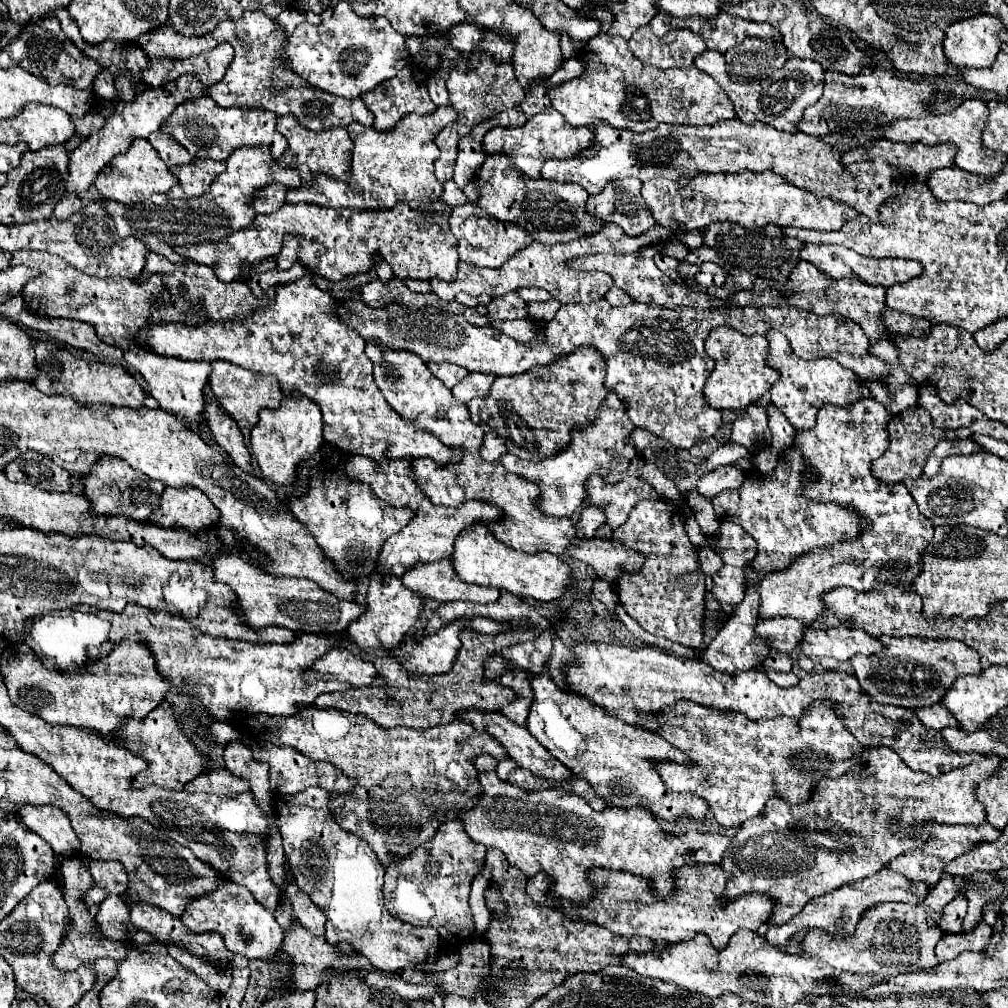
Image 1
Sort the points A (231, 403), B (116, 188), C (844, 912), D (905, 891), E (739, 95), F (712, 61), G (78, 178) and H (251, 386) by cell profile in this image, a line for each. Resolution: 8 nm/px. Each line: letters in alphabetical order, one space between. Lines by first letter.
A H
B
C D
E F
G

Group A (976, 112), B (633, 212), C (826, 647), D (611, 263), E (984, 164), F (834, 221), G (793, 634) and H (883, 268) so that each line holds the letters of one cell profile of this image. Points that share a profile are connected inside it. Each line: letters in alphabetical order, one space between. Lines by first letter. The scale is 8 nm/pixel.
A E
B
C
D
F
G
H

